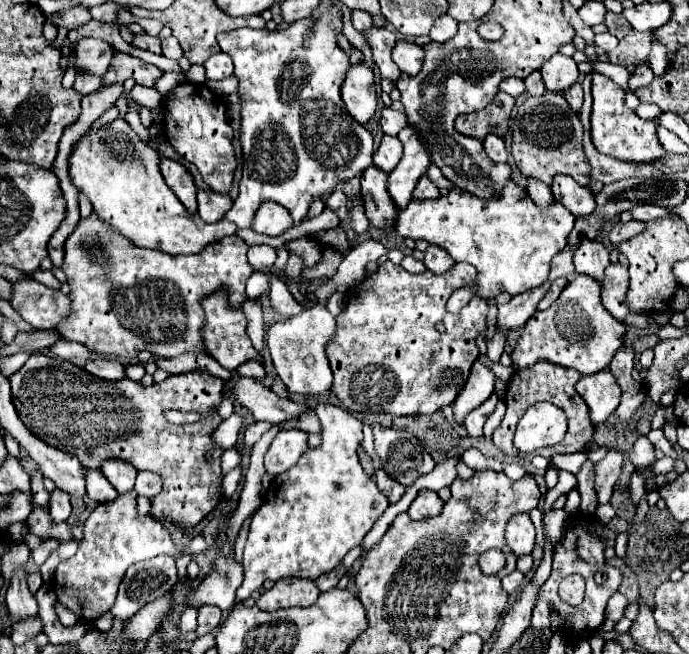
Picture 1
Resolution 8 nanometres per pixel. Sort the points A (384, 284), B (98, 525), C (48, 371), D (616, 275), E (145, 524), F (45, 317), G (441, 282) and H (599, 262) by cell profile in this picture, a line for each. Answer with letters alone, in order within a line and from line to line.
A G
B E
C
D
F
H

